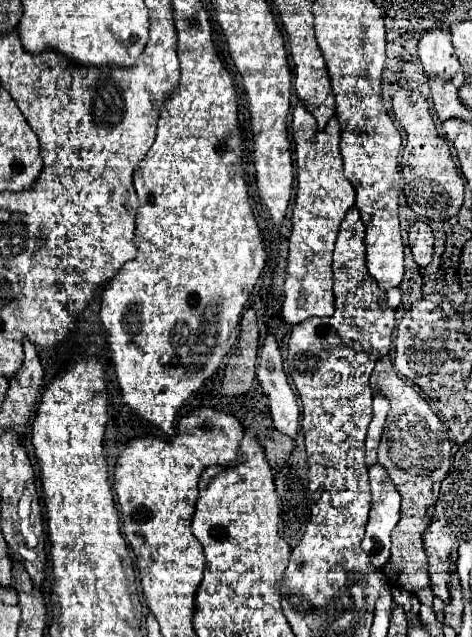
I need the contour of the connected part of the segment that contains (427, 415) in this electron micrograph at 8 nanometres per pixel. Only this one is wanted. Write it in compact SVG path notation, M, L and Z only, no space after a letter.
M383 356L369 378L373 394L379 392L389 400L389 412L379 444L379 464L389 472L397 492L401 494L401 520L393 530L391 558L381 572L391 586L399 584L409 592L429 588L427 556L423 550L423 532L431 522L431 508L439 496L439 486L451 468L451 440L447 428L423 396L409 386L393 368L391 356Z

